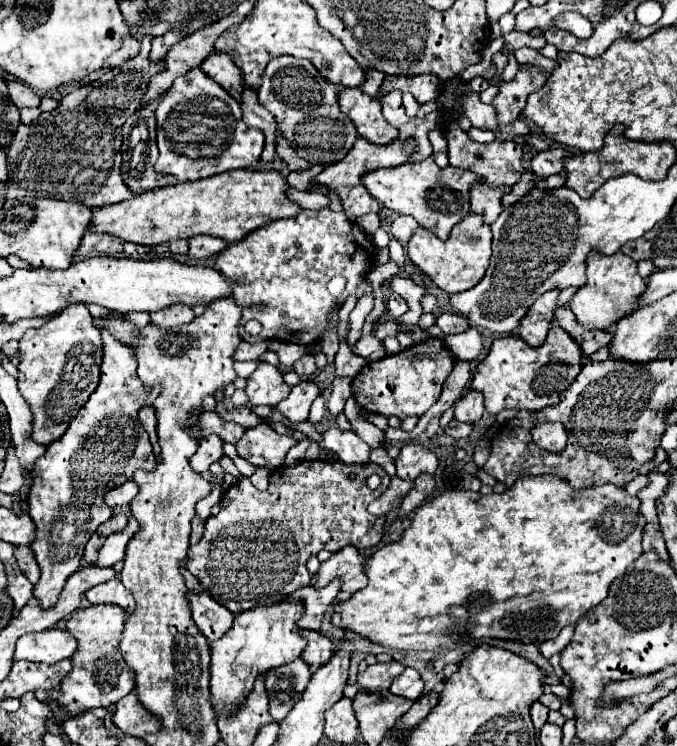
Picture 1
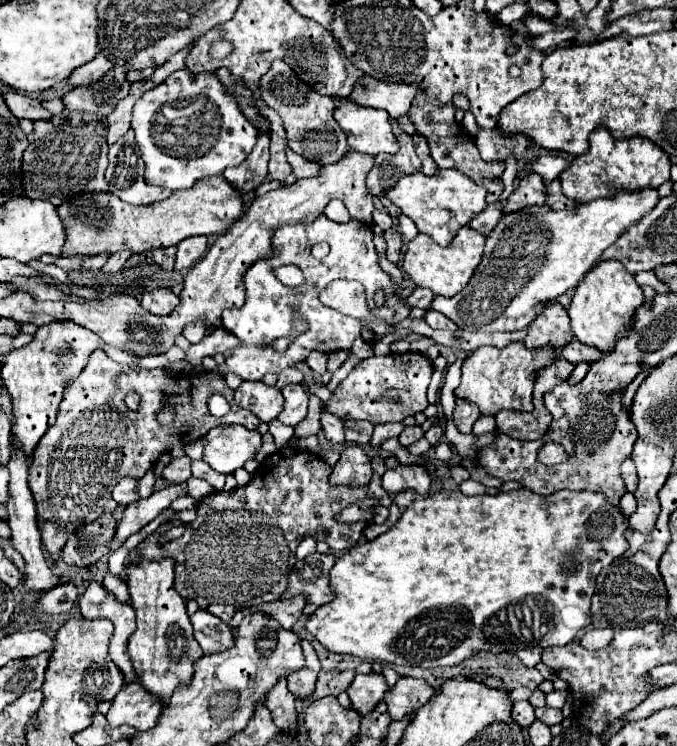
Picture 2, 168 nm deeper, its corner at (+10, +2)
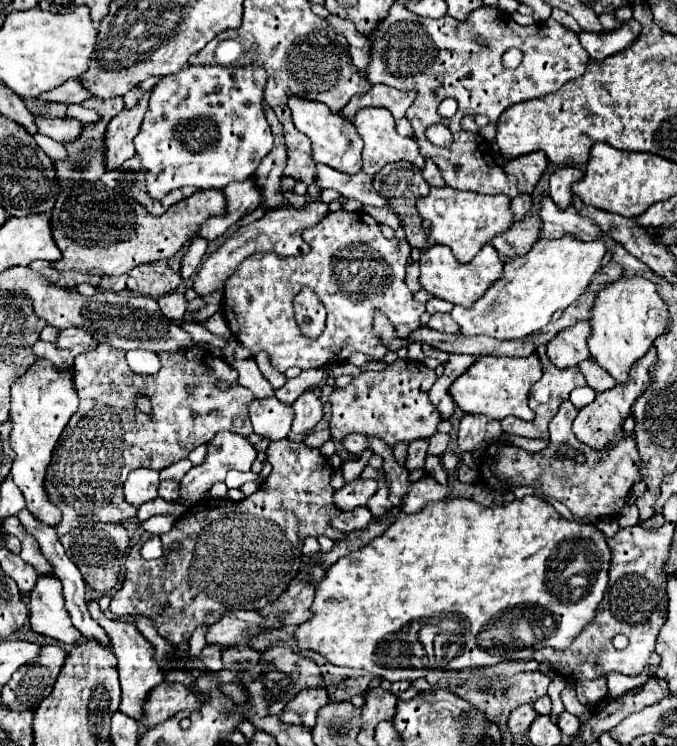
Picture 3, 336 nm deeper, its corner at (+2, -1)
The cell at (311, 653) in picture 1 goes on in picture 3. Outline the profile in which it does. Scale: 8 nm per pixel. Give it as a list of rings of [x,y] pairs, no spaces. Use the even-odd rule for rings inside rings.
[[[306,689],[306,691],[300,691],[290,703],[286,709],[290,711],[296,711],[300,715],[300,721],[302,721],[302,727],[308,727],[312,729],[314,727],[314,721],[316,721],[316,711],[320,707],[324,707],[324,703],[328,703],[328,693],[326,689]]]

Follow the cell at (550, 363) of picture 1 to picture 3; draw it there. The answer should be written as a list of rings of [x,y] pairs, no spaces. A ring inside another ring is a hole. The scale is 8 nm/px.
[[[532,353],[530,357],[480,357],[466,373],[462,373],[450,387],[450,395],[454,403],[464,413],[482,413],[488,419],[504,419],[508,415],[520,419],[534,419],[532,409],[528,407],[528,393],[530,387],[542,377],[542,365],[538,355]]]

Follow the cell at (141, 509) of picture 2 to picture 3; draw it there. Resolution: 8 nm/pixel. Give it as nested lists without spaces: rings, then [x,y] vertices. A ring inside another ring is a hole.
[[[220,431],[220,433],[216,433],[216,437],[208,443],[208,459],[206,459],[206,463],[202,463],[202,465],[198,465],[198,467],[192,467],[192,469],[184,475],[184,479],[182,479],[182,483],[180,483],[180,495],[182,495],[182,497],[180,497],[178,503],[180,503],[180,505],[192,505],[192,503],[196,503],[198,499],[204,497],[204,493],[212,487],[212,483],[224,481],[224,477],[226,477],[226,473],[228,473],[230,469],[250,471],[254,459],[256,459],[256,449],[246,441],[246,437],[242,437],[242,435],[238,435],[238,433],[230,433],[230,431]]]

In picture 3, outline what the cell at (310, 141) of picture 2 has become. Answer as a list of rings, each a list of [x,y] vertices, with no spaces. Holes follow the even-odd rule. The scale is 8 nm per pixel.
[[[290,97],[288,101],[290,109],[292,109],[292,119],[298,131],[306,133],[312,141],[312,157],[316,163],[328,165],[340,173],[348,173],[354,175],[360,171],[362,167],[362,139],[356,133],[356,127],[352,123],[348,123],[340,113],[330,113],[330,109],[324,103],[316,103],[316,101],[306,101],[300,97]]]

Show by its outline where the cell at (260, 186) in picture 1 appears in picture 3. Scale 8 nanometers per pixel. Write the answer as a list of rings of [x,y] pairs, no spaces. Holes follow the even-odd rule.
[[[102,181],[64,189],[50,211],[52,239],[62,251],[62,259],[54,261],[52,267],[100,277],[124,275],[140,263],[172,257],[188,239],[196,237],[198,227],[208,217],[222,215],[224,205],[222,191],[206,189],[172,205],[162,217],[152,217],[136,199],[112,197],[112,193],[106,193]]]

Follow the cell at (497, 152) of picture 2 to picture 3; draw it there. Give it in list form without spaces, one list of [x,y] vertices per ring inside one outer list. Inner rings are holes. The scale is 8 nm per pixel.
[[[542,151],[522,155],[518,159],[510,159],[504,165],[506,175],[514,175],[518,179],[518,191],[520,193],[532,193],[536,183],[540,181],[548,161]]]

